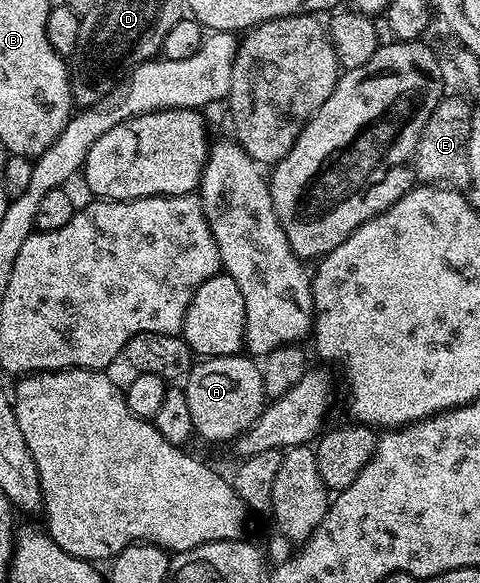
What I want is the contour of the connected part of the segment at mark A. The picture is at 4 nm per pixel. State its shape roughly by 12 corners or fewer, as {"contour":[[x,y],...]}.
{"contour":[[242,353],[195,362],[184,390],[193,434],[229,444],[268,399]]}

